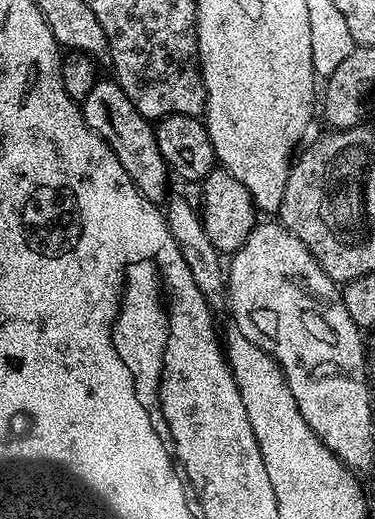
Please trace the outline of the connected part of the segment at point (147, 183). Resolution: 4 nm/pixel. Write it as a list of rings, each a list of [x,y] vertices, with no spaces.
[[[97,80],[89,95],[82,101],[82,109],[86,124],[112,149],[114,156],[118,156],[118,164],[126,168],[130,180],[140,190],[143,198],[154,203],[165,201],[168,190],[170,171],[164,162],[162,152],[158,152],[158,140],[153,123],[134,108],[134,104],[122,92],[122,88],[115,80]]]

